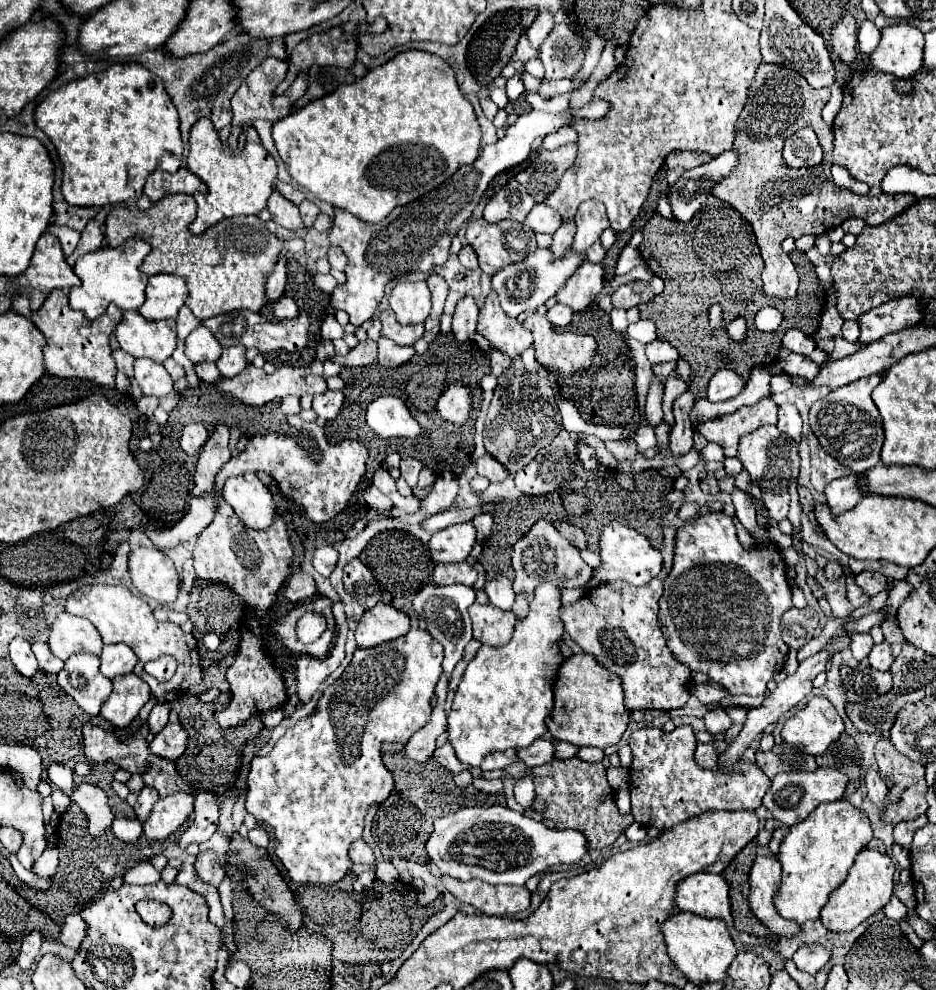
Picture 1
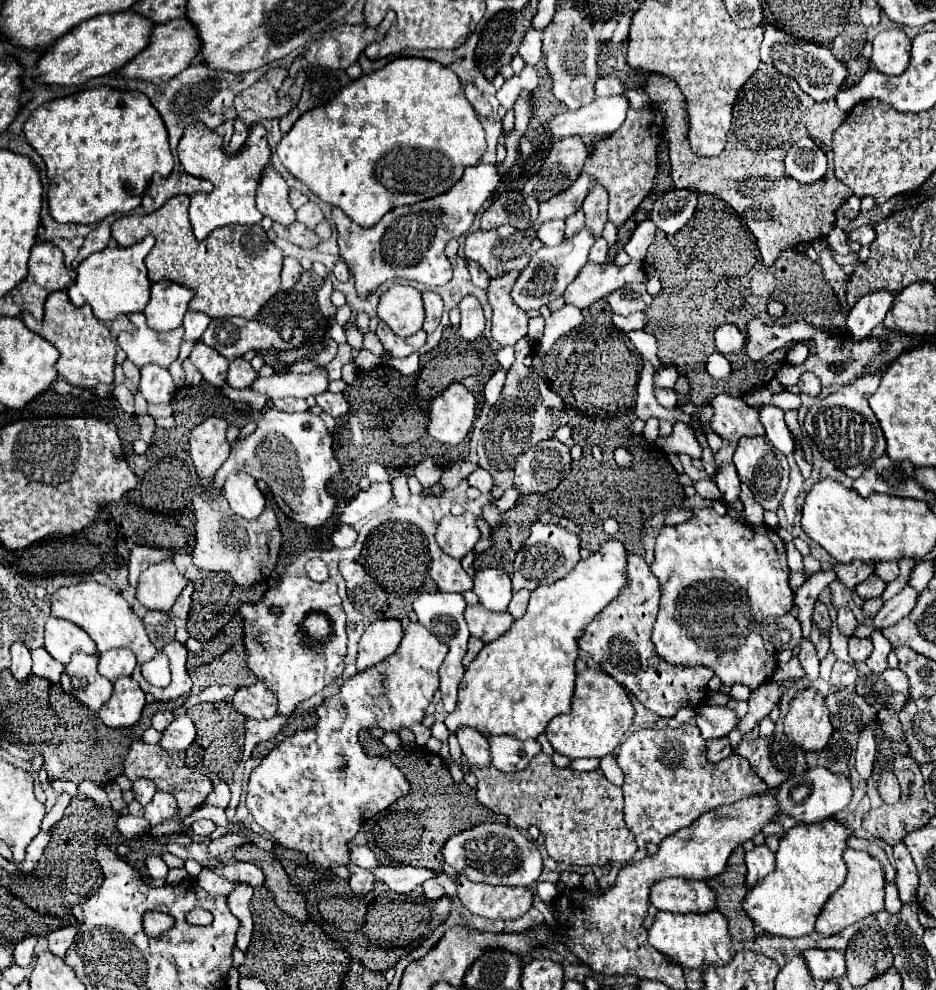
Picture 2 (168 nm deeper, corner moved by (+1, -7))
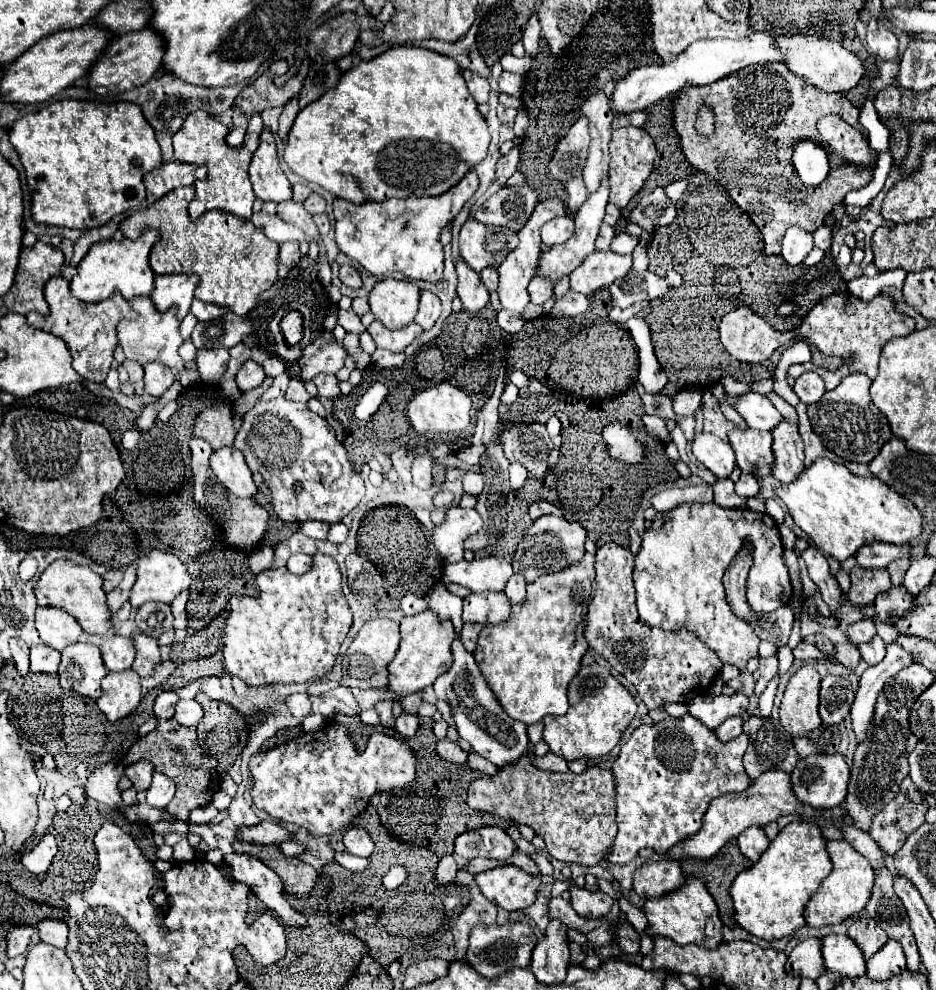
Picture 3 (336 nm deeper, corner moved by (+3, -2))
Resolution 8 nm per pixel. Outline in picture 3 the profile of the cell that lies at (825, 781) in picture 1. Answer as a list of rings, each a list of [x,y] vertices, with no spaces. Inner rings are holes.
[[[834,753],[834,755],[810,755],[806,759],[800,759],[798,765],[790,773],[792,781],[792,791],[798,801],[814,807],[814,809],[832,809],[838,807],[844,797],[846,797],[846,787],[848,787],[848,777],[850,769],[844,761],[844,755]]]

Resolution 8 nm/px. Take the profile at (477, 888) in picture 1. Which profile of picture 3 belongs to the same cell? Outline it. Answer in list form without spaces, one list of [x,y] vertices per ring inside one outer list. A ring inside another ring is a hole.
[[[496,867],[476,875],[482,895],[506,911],[520,911],[536,901],[540,877],[522,871],[520,867]]]

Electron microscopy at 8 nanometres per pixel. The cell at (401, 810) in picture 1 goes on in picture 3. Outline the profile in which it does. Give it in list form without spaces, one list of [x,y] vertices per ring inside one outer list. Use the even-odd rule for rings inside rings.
[[[418,727],[416,735],[410,739],[410,747],[416,755],[416,781],[406,789],[392,789],[390,793],[380,793],[370,799],[370,809],[378,813],[378,825],[390,833],[402,845],[414,845],[414,849],[430,849],[438,859],[452,853],[454,839],[472,829],[480,829],[486,825],[496,825],[508,829],[512,821],[494,817],[490,813],[474,811],[466,805],[466,791],[474,779],[478,779],[478,771],[468,769],[466,765],[454,765],[436,753],[436,737],[432,729]]]

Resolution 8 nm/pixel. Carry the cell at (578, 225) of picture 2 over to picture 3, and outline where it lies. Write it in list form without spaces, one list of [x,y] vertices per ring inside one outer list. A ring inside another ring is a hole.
[[[576,177],[574,181],[564,183],[564,187],[566,187],[566,193],[568,193],[568,201],[566,201],[566,203],[568,203],[570,213],[578,213],[578,209],[582,207],[582,203],[584,203],[586,197],[588,197],[582,177]]]

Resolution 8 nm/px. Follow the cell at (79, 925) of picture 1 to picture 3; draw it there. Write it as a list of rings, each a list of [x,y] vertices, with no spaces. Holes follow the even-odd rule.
[[[48,919],[48,921],[40,921],[38,923],[38,931],[40,931],[40,939],[44,943],[50,943],[58,949],[64,949],[68,943],[68,925],[64,921],[58,919]]]

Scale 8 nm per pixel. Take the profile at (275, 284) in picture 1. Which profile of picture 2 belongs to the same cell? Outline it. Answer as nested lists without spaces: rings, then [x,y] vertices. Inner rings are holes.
[[[286,256],[284,268],[282,268],[282,290],[290,290],[296,284],[296,280],[300,278],[300,274],[302,274],[300,262],[292,256]]]

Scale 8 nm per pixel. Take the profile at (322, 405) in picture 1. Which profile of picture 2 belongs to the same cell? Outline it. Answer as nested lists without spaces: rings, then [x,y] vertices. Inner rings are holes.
[[[326,390],[324,394],[318,394],[318,396],[316,396],[316,402],[318,402],[318,406],[320,406],[326,414],[330,414],[330,416],[334,416],[334,418],[338,418],[338,416],[342,416],[342,414],[348,412],[348,402],[346,402],[346,398],[344,398],[342,394],[334,394],[334,392],[330,392],[330,390]]]

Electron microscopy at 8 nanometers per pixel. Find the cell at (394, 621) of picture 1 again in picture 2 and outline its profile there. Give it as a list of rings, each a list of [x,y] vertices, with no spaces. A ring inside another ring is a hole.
[[[374,620],[358,644],[356,668],[368,670],[396,652],[402,640],[402,624],[400,620]]]

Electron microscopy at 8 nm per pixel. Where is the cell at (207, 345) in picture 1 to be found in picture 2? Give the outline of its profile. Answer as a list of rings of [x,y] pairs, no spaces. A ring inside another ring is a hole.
[[[196,342],[190,362],[202,372],[204,380],[208,380],[212,386],[220,388],[226,384],[226,372],[228,372],[228,360],[220,356],[216,350],[204,346],[202,342]]]

